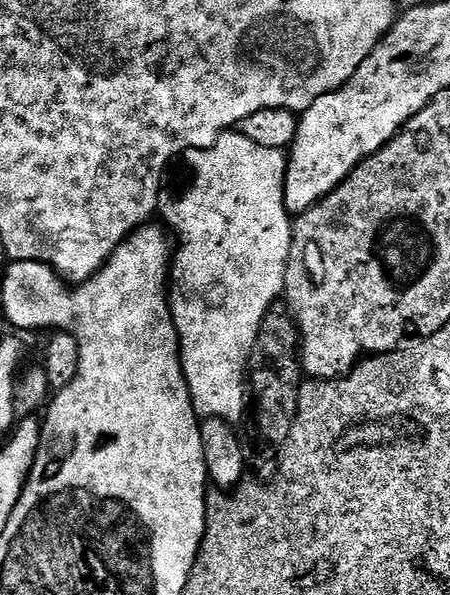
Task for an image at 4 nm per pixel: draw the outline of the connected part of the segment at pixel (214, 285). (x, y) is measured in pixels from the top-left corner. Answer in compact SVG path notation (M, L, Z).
M228 132L217 139L208 150L190 151L191 187L167 210L167 222L175 229L175 238L179 241L173 250L173 261L169 271L169 301L171 304L171 319L177 328L179 337L179 359L187 387L191 393L191 404L200 419L214 418L220 422L236 424L245 418L245 375L247 361L251 359L253 344L259 335L261 324L272 313L275 297L283 294L287 261L291 255L291 235L293 233L293 218L288 214L285 204L285 176L287 175L288 155L282 150L270 150L253 144L245 135L238 132Z

